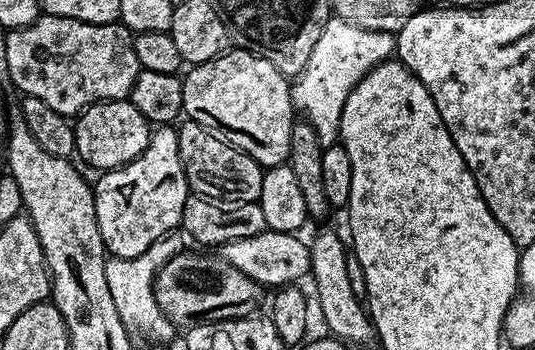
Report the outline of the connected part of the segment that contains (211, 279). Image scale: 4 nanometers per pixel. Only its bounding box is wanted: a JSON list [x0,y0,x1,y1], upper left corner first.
[153,250,262,326]

